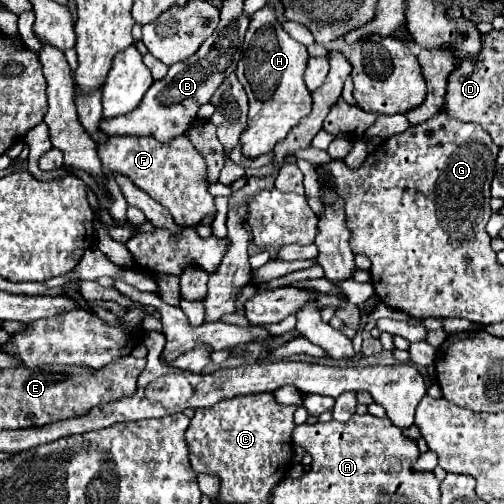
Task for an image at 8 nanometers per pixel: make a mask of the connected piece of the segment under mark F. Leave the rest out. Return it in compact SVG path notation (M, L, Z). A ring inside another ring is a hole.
M188 134L176 136L170 144L162 144L152 136L116 136L100 144L98 152L104 170L124 172L138 188L168 208L176 224L194 228L204 216L216 216L214 196L208 192L206 162L188 140Z

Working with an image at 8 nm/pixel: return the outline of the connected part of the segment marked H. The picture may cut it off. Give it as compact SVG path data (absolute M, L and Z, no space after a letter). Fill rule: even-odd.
M264 6L250 18L250 26L244 36L244 56L236 68L236 76L244 86L250 100L248 130L240 138L244 156L256 158L272 152L272 148L288 136L298 120L308 116L312 108L312 96L304 84L304 72L308 66L308 50L304 44L290 38L282 22L276 18L272 6Z

